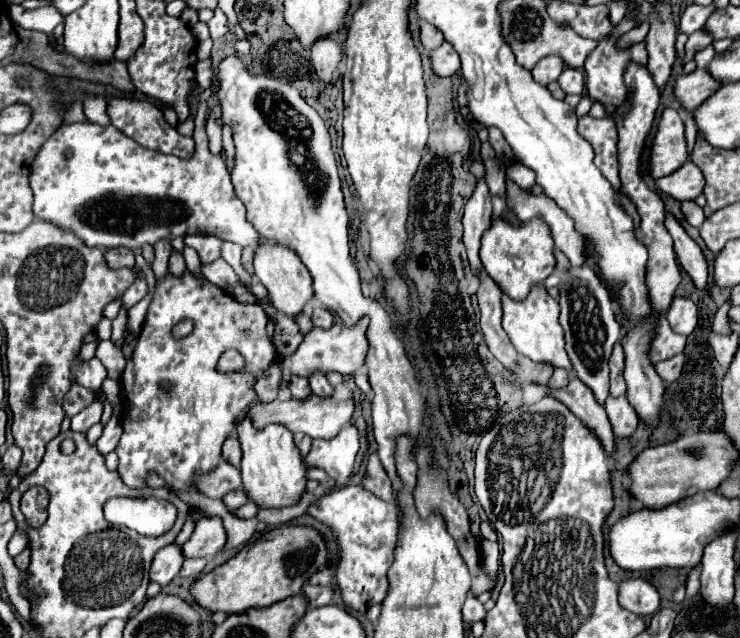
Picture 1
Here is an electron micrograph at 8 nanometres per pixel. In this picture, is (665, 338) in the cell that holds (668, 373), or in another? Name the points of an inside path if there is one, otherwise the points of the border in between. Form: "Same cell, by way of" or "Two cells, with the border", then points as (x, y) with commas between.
Two cells, with the border (653, 364), (657, 364), (658, 362), (664, 360), (669, 360), (670, 358), (673, 358), (674, 356), (683, 353)

